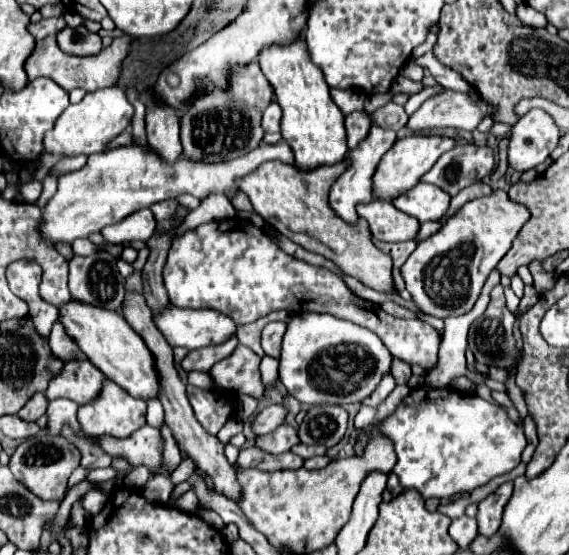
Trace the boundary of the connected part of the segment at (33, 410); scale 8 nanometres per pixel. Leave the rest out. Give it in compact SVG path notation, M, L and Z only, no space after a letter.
M39 392L39 394L35 394L35 396L33 396L25 406L23 406L21 412L17 412L17 416L19 416L21 420L35 422L39 416L45 414L45 406L47 406L47 404L49 404L47 396L45 396L43 392Z

